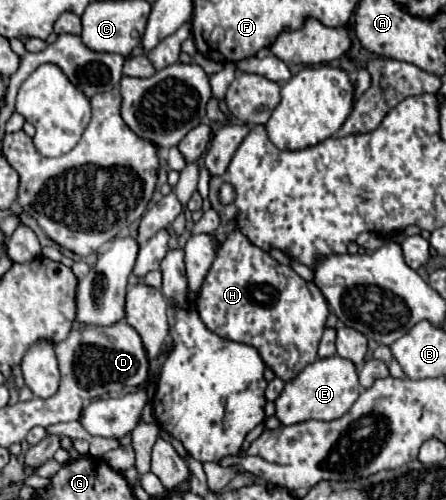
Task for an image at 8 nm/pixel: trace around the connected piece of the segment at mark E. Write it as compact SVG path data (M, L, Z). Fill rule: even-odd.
M339 355L317 359L311 365L307 365L295 379L285 383L285 389L275 401L275 407L277 407L275 415L283 425L295 425L309 419L331 421L345 415L351 409L351 405L359 397L359 389L361 385L357 379L355 365L351 361Z

